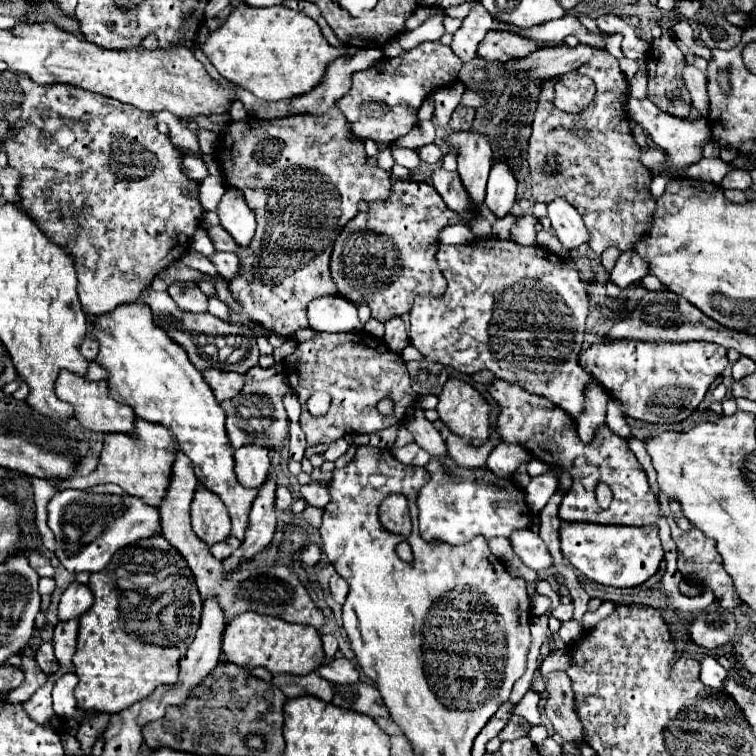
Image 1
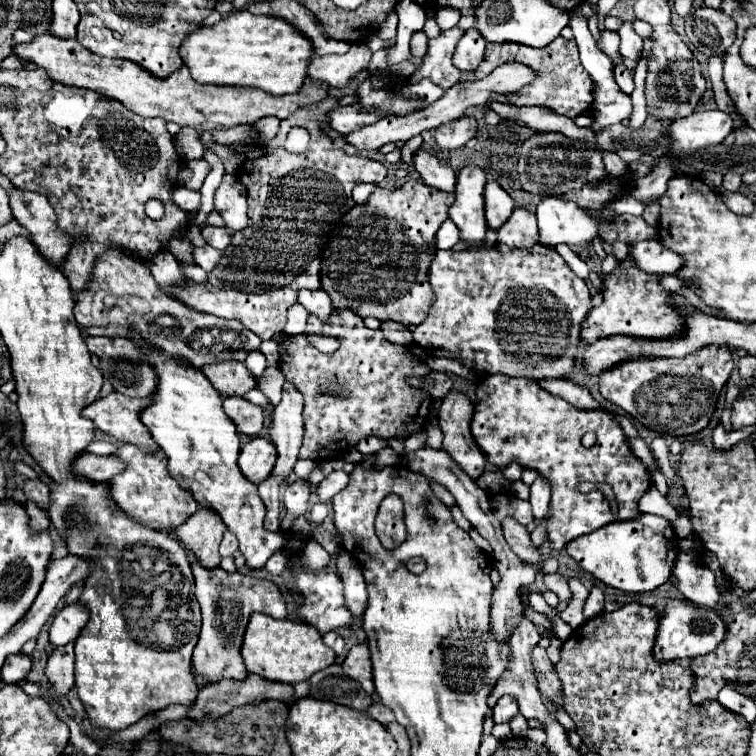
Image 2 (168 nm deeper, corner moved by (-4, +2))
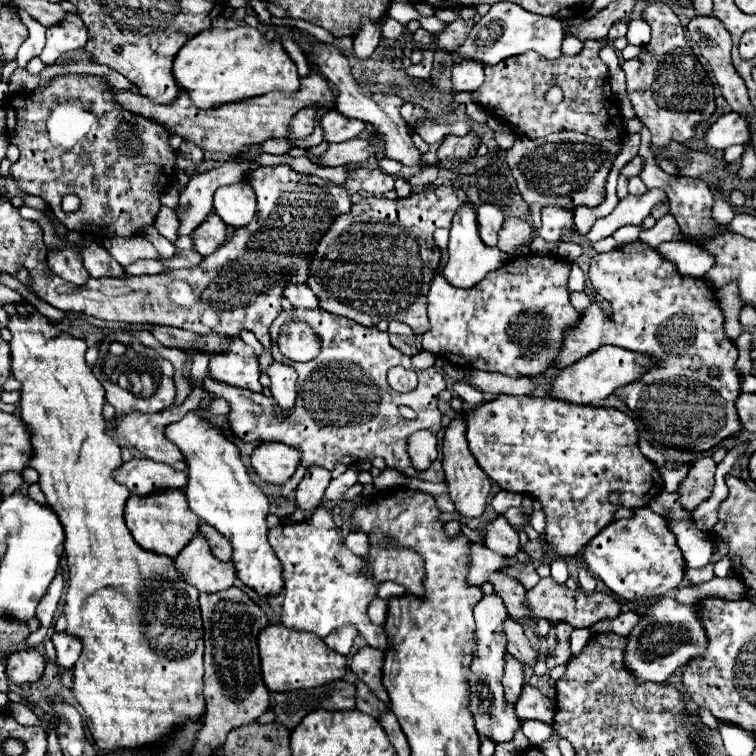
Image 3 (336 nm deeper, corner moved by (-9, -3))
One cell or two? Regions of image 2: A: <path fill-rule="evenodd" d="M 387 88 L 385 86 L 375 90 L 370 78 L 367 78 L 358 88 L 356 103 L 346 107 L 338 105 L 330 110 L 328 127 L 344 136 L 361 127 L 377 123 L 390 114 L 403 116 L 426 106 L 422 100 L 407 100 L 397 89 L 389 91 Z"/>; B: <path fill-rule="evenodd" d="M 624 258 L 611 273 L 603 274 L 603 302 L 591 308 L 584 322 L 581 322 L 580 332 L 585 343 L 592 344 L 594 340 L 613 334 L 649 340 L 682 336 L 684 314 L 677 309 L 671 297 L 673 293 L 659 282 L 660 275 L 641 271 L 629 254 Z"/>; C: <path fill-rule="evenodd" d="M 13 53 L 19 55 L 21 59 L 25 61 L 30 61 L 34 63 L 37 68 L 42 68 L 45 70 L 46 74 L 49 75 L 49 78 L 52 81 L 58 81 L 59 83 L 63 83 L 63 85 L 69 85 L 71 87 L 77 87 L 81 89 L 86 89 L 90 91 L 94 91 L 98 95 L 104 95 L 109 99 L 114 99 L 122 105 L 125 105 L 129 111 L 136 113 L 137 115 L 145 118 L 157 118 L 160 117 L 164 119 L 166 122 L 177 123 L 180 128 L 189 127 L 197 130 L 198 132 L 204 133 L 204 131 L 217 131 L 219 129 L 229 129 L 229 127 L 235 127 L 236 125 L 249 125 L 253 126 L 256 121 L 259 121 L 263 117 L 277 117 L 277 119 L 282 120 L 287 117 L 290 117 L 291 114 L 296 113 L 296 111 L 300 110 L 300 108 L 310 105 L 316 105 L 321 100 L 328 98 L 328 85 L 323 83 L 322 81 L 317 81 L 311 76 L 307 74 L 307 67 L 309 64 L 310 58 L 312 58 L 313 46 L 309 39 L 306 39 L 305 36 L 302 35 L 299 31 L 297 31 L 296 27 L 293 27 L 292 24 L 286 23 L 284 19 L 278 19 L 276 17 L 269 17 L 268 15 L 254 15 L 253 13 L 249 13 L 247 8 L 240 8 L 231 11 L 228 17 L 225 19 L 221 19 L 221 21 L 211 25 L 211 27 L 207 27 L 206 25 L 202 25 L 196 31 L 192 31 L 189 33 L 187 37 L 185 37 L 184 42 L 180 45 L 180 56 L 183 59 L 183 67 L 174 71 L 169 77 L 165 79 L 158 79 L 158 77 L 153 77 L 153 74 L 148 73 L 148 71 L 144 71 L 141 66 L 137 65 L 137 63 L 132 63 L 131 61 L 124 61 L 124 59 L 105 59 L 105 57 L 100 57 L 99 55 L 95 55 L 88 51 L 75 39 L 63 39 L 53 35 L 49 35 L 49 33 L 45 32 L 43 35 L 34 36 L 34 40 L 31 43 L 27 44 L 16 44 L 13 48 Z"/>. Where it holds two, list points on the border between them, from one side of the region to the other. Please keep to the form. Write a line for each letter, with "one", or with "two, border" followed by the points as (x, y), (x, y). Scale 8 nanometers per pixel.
A: one
B: one
C: two, border (183, 64), (200, 84), (254, 86), (273, 95), (299, 90), (308, 76)

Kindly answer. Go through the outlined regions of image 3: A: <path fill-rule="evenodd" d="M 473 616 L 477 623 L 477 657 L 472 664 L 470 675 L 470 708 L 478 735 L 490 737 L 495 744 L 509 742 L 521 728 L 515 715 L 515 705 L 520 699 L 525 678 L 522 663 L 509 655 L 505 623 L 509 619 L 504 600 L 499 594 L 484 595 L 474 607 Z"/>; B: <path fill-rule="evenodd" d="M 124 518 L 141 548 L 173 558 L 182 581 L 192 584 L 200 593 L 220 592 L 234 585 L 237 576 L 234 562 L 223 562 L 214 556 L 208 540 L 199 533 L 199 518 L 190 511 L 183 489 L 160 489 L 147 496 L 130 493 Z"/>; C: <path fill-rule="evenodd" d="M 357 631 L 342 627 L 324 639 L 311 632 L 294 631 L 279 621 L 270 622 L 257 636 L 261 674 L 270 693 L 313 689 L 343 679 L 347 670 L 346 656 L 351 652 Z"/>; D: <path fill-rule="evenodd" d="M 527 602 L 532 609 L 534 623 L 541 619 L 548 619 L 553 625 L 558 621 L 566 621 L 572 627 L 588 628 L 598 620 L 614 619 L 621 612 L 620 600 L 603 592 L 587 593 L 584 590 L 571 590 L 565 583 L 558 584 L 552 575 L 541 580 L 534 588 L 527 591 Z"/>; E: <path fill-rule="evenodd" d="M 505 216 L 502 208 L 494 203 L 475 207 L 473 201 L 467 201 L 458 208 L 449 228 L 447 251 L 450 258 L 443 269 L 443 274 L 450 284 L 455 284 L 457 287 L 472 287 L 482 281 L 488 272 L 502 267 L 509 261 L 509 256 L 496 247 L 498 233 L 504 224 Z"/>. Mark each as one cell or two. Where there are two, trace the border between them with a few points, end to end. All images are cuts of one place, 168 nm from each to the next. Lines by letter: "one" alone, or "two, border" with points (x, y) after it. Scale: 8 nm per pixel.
A: two, border (508, 654), (505, 660), (501, 684), (503, 699), (514, 707)
B: two, border (198, 533), (185, 546), (174, 559)
C: two, border (324, 639), (332, 649), (345, 657)
D: one
E: two, border (477, 207), (477, 229), (481, 240), (495, 247)

